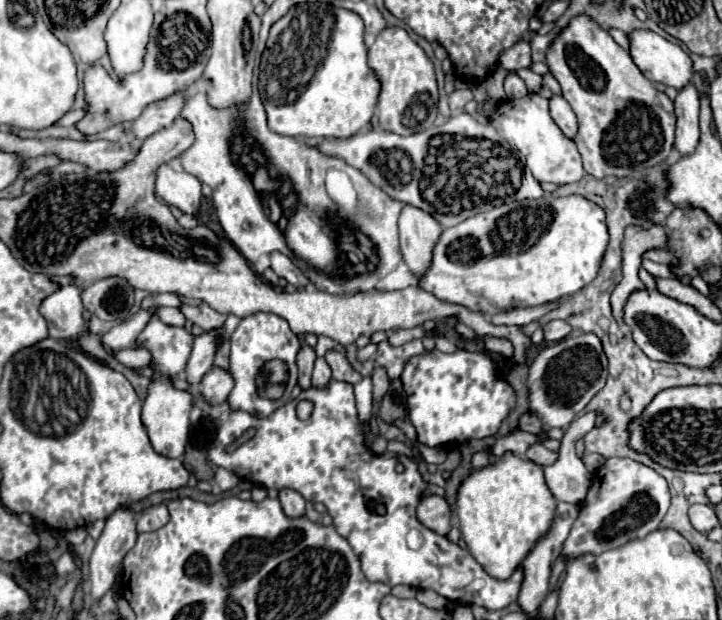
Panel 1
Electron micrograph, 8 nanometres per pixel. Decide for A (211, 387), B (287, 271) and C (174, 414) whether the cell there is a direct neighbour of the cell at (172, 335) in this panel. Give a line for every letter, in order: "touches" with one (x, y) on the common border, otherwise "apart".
A: apart
B: apart
C: touches (161, 369)

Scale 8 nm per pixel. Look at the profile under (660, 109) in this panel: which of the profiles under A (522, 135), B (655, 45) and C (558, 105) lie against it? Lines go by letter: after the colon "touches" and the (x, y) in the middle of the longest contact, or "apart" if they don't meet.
A: touches (576, 146)
B: touches (639, 69)
C: touches (573, 112)

